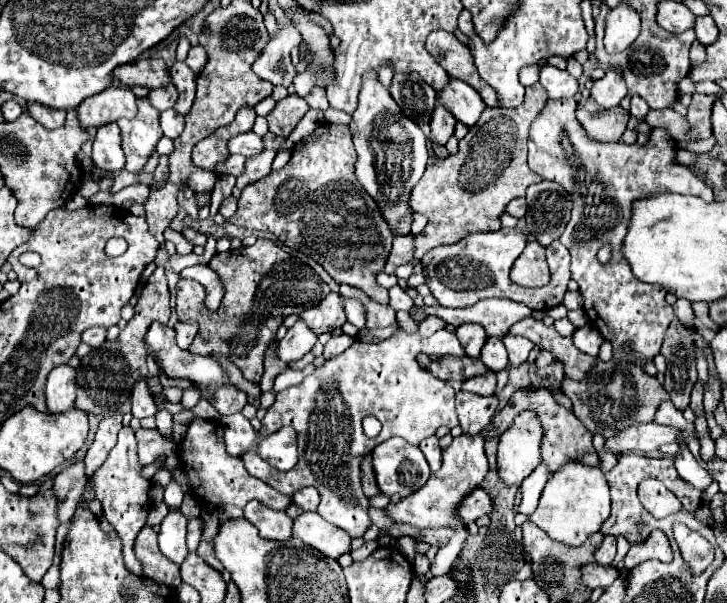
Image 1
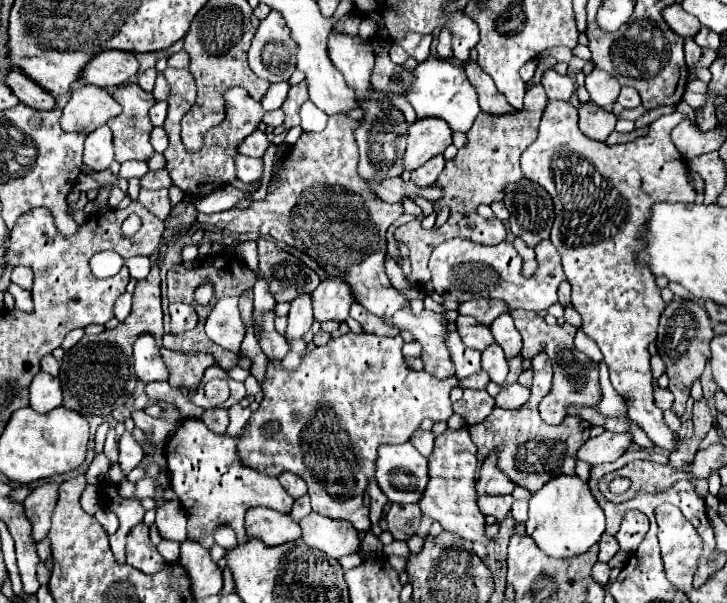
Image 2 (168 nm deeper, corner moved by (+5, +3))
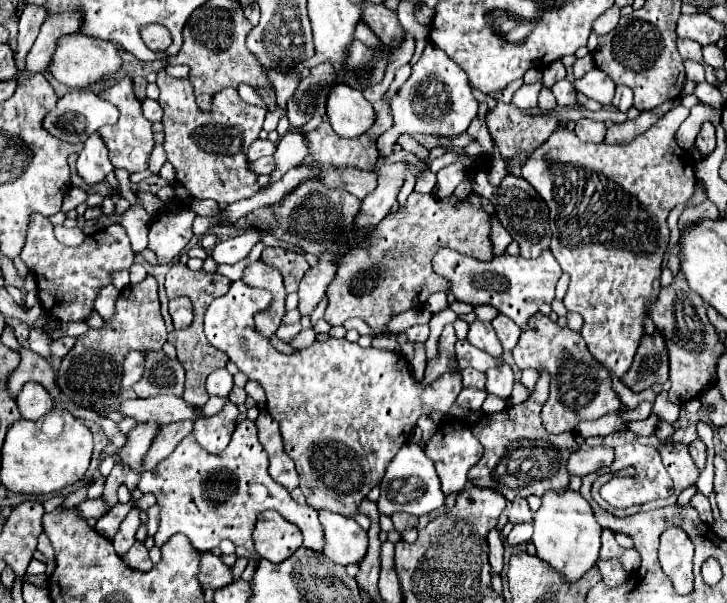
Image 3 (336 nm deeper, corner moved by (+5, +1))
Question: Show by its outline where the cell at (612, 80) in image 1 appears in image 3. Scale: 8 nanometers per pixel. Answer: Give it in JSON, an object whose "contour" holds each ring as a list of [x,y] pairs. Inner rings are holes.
{"contour":[[[592,68],[590,72],[586,72],[584,78],[574,80],[574,86],[586,98],[592,98],[592,100],[600,102],[602,106],[608,106],[612,102],[614,88],[616,88],[616,84],[612,82],[612,78],[608,78],[608,74],[604,74],[598,68]]]}

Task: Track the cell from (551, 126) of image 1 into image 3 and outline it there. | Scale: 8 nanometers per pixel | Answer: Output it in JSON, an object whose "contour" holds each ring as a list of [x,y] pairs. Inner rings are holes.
{"contour":[[[680,104],[674,106],[646,134],[624,146],[584,144],[576,138],[574,130],[560,124],[558,130],[554,130],[522,164],[522,178],[536,188],[550,208],[550,252],[570,276],[564,306],[584,318],[580,334],[586,340],[590,354],[618,378],[622,378],[634,362],[640,338],[644,336],[648,306],[656,302],[660,292],[660,264],[670,236],[666,226],[668,212],[676,204],[688,202],[696,188],[692,158],[674,140],[674,134],[688,118],[688,112],[690,110]]]}

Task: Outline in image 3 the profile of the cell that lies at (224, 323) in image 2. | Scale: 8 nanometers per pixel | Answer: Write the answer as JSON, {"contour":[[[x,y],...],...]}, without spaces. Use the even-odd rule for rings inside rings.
{"contour":[[[236,280],[232,282],[228,294],[216,298],[208,306],[204,316],[204,334],[214,348],[228,354],[240,372],[244,372],[250,380],[258,380],[264,388],[266,410],[280,424],[284,452],[296,464],[296,472],[300,474],[300,490],[304,492],[308,506],[314,510],[330,510],[348,518],[356,518],[360,502],[374,486],[380,484],[388,462],[410,440],[418,418],[430,416],[432,412],[450,412],[458,392],[462,390],[462,376],[460,372],[448,372],[426,386],[416,382],[408,360],[402,354],[372,346],[362,348],[346,338],[330,338],[326,342],[318,340],[310,348],[298,350],[294,354],[282,354],[254,328],[254,312],[266,310],[270,302],[272,296],[268,290],[250,288],[242,280]]]}

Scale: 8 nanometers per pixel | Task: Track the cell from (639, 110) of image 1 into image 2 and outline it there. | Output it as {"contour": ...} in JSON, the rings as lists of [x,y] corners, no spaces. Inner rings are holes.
{"contour":[[[622,86],[622,92],[618,96],[618,104],[622,104],[624,108],[636,108],[636,106],[640,106],[640,96],[634,88]]]}

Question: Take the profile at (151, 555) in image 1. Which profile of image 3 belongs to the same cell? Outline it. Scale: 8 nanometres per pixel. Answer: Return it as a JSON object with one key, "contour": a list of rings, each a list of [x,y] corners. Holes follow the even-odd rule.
{"contour":[[[134,542],[134,546],[122,556],[122,560],[134,568],[134,570],[140,570],[140,572],[148,572],[154,568],[150,556],[148,556],[148,548],[142,544],[142,542]]]}

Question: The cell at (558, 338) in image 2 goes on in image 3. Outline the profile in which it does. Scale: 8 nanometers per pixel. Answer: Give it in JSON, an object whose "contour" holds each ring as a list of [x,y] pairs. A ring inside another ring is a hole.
{"contour":[[[538,312],[528,320],[528,330],[520,334],[512,354],[518,368],[546,368],[550,372],[550,398],[542,408],[542,422],[548,434],[574,430],[578,422],[596,420],[620,408],[618,394],[612,390],[612,380],[606,368],[592,358],[582,336],[570,328],[560,328],[548,316]]]}

